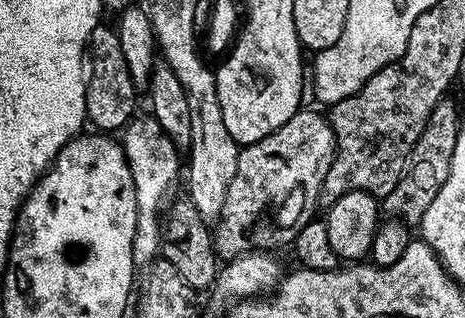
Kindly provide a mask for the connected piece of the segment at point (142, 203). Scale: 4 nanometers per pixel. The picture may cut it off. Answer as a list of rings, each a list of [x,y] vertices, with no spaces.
[[[145,114],[142,120],[133,118],[123,129],[123,147],[125,157],[131,166],[131,178],[135,182],[137,195],[137,225],[133,239],[134,261],[152,262],[158,259],[163,239],[163,209],[174,195],[173,187],[177,184],[177,175],[183,172],[183,156],[177,144],[154,120],[152,115]]]

